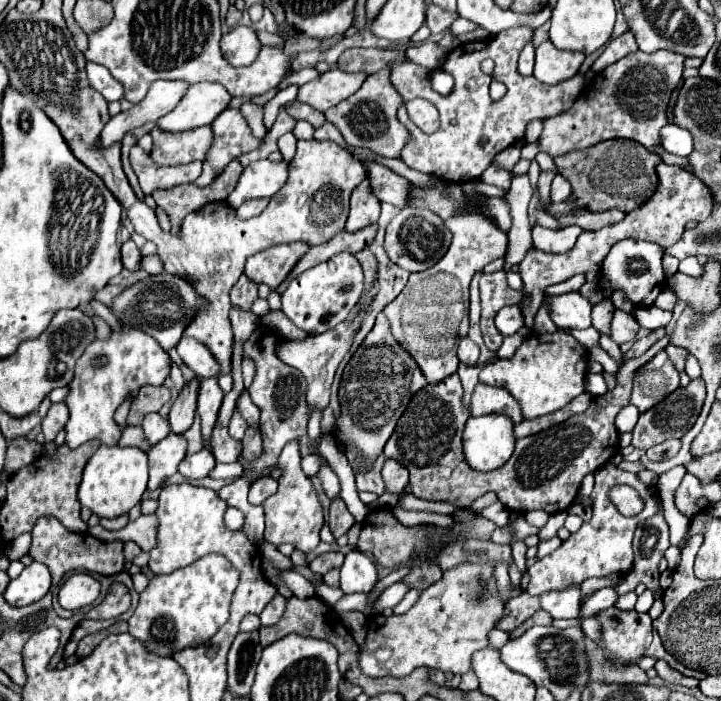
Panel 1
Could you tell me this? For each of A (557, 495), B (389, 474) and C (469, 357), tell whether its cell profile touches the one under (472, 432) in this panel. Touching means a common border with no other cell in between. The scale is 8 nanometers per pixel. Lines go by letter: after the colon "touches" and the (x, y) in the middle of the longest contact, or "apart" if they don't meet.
A: touches (468, 463)
B: apart
C: apart

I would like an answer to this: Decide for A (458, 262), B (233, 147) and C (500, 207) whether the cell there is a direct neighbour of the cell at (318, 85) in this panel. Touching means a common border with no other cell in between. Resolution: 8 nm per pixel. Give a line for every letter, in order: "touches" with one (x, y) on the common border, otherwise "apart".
A: apart
B: apart
C: apart

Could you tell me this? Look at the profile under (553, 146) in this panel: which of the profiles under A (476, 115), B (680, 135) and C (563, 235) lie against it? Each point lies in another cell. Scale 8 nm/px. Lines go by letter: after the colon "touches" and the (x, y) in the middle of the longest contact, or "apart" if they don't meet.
A: touches (569, 108)
B: touches (659, 132)
C: apart

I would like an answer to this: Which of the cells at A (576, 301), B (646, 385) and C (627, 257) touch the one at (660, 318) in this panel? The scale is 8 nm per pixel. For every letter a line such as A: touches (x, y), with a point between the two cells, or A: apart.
A: apart
B: apart
C: touches (644, 306)

